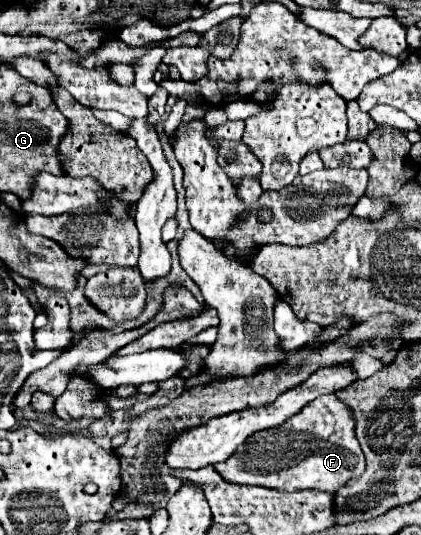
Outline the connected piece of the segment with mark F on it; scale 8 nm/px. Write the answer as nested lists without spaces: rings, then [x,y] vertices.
[[[322,395],[280,427],[258,431],[246,439],[230,459],[214,463],[212,467],[224,481],[236,485],[268,487],[276,491],[338,491],[350,477],[362,473],[366,459],[354,433],[352,409],[336,399],[336,395]]]

